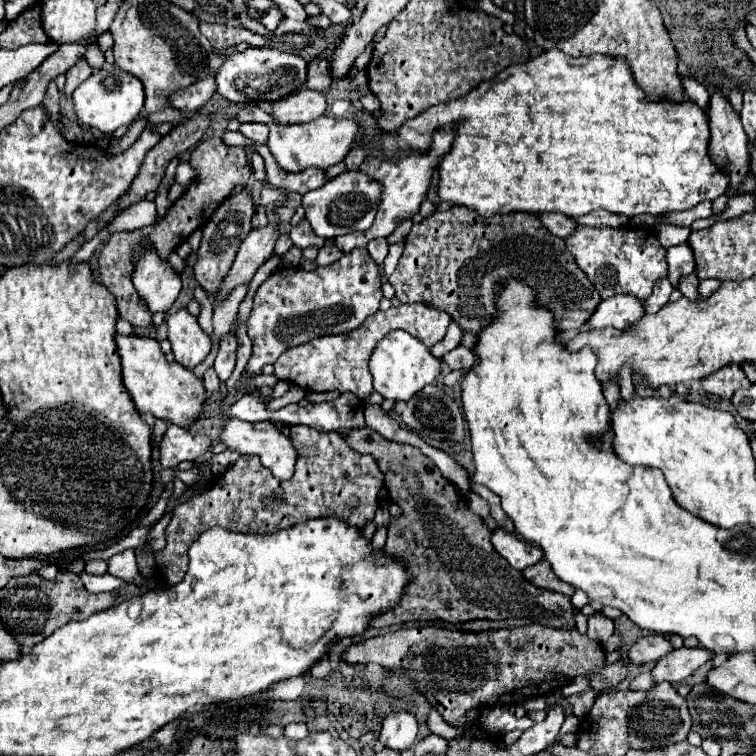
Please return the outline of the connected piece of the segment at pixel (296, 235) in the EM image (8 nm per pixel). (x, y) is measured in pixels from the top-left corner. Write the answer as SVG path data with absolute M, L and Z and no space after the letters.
M301 220L297 226L291 226L291 232L289 232L289 236L291 236L291 240L293 240L293 244L297 246L297 248L307 248L307 246L317 246L317 248L321 248L325 242L313 232L313 228L311 228L311 224L307 222L307 220Z

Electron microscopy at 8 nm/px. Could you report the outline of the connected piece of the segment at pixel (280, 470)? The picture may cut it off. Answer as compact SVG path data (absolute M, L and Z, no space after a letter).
M229 420L221 428L221 442L225 442L231 450L237 450L239 454L255 454L261 458L261 464L273 472L279 480L289 480L293 476L293 468L297 462L297 450L289 436L281 432L281 426L273 422L245 422L245 420Z

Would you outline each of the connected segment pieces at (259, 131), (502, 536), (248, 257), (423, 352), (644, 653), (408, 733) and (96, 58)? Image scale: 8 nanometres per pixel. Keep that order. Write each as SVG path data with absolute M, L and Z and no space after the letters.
M241 124L239 132L255 142L261 142L261 144L265 144L267 136L269 136L269 128L265 124Z
M497 528L493 532L493 538L491 538L493 546L497 548L497 552L517 570L525 570L529 566L535 566L537 562L541 562L543 558L543 552L541 548L537 548L535 544L531 542L525 542L521 538L517 538L515 534L511 532L505 532L501 528Z
M269 222L267 226L261 226L261 228L253 228L249 236L243 240L219 294L213 298L221 302L237 284L249 284L257 268L273 256L277 238L279 238L279 228L275 222Z
M393 330L389 332L373 350L369 360L369 372L373 376L373 388L391 400L409 400L423 386L433 384L441 374L441 362L431 356L431 352L419 340L413 340L407 332Z
M649 634L639 638L633 648L629 650L629 660L633 664L645 664L645 662L657 662L663 656L667 656L673 650L667 636L661 634Z
M399 710L399 712L391 712L383 720L379 742L383 746L387 746L387 748L403 752L413 744L415 736L417 736L415 716L411 712L407 712L407 710Z
M97 42L89 44L89 52L87 52L87 62L89 62L89 66L91 66L93 70L99 70L99 68L101 68L101 66L105 64L105 56L101 54L101 50L99 50Z

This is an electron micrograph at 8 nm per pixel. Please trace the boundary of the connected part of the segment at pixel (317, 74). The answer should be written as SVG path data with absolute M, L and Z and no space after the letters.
M313 60L309 64L307 70L307 82L305 86L309 90L317 90L317 92L329 92L331 88L331 76L329 76L329 64L325 60Z

